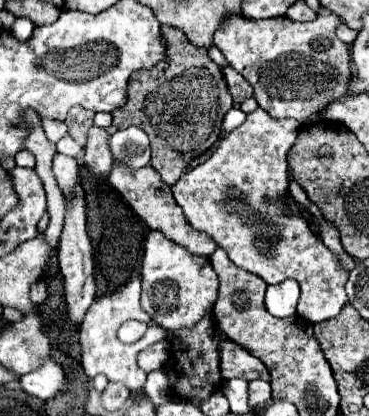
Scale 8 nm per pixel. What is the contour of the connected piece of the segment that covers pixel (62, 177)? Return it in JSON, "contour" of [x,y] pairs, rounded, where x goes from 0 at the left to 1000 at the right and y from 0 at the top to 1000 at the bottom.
{"contour":[[[152,373],[141,387],[141,411],[146,425],[157,435],[157,450],[168,454],[179,483],[190,488],[201,478],[201,450],[211,440],[211,392],[201,377],[179,377],[179,373]]]}

